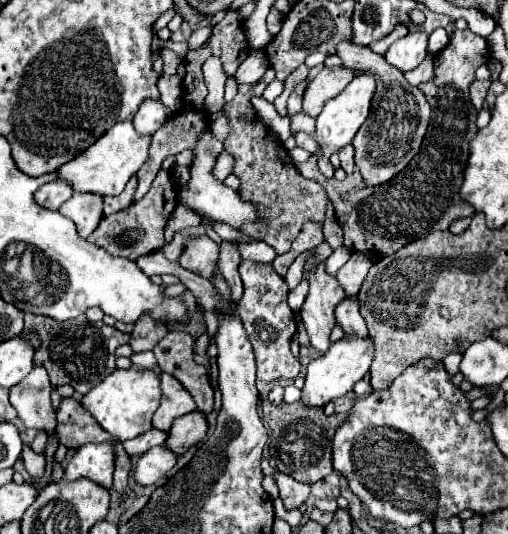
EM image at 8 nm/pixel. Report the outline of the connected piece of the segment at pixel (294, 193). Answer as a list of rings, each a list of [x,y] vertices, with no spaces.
[[[269,67],[259,82],[241,84],[237,96],[231,102],[223,104],[223,114],[229,120],[229,134],[223,144],[225,144],[225,150],[235,160],[233,174],[241,180],[239,196],[245,202],[253,202],[257,206],[259,220],[249,222],[249,224],[245,222],[239,228],[239,232],[243,232],[249,238],[269,244],[277,254],[285,254],[291,248],[291,240],[295,240],[295,234],[299,232],[303,222],[315,220],[323,224],[329,198],[321,184],[317,184],[315,180],[307,180],[297,172],[297,166],[287,154],[287,148],[281,144],[281,140],[273,132],[269,132],[269,128],[257,118],[251,106],[251,97],[261,97],[267,85],[275,78],[274,69]]]

